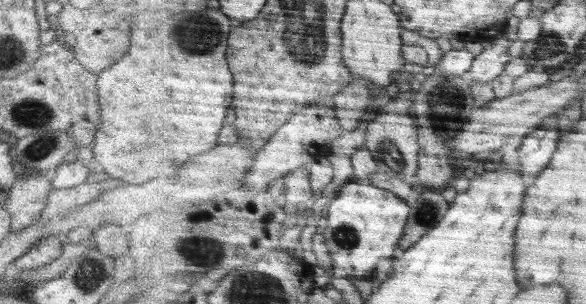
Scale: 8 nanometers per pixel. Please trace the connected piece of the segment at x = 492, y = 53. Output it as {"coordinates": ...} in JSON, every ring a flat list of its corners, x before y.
{"coordinates":[[506,33,497,37,492,47,485,49,476,56,473,68,465,75,465,79,469,83,472,81,487,83,497,79,505,72,507,64,512,59,509,56,509,47,511,47,512,42]]}

